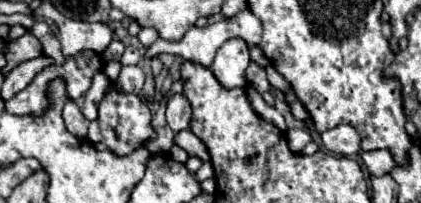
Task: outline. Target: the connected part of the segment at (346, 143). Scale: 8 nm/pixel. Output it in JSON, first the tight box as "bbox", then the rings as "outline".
{"bbox":[322,125,360,155],"outline":[[[338,125],[322,133],[322,143],[330,153],[336,155],[356,155],[360,153],[360,135],[350,125]]]}

